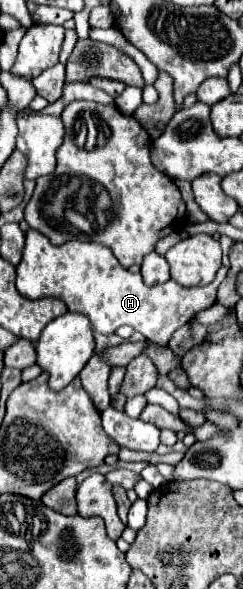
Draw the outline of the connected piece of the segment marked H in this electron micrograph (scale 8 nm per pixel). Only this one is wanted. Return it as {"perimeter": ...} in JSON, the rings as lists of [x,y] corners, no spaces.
{"perimeter":[[[29,228],[25,236],[23,258],[17,264],[17,290],[21,296],[29,300],[57,296],[71,312],[89,316],[95,332],[113,334],[119,326],[129,324],[159,346],[167,346],[173,332],[187,324],[193,314],[215,304],[217,288],[227,276],[227,268],[219,268],[215,280],[207,286],[185,288],[175,280],[167,280],[159,286],[147,286],[141,274],[125,270],[107,246],[81,240],[69,240],[61,246],[53,246],[47,236],[33,228]]]}

